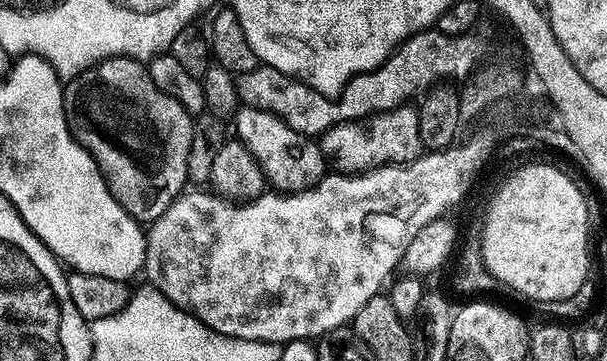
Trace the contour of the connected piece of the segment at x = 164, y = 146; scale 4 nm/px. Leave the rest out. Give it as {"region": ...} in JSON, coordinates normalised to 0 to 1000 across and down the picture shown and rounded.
{"region":[[[186,152],[124,208],[107,233],[102,277],[115,371],[155,438],[185,546],[191,546],[194,565],[236,623],[264,604],[301,537],[310,507],[306,471],[320,330],[303,291],[277,269],[277,258],[250,224],[239,172],[213,163],[209,152]]]}

